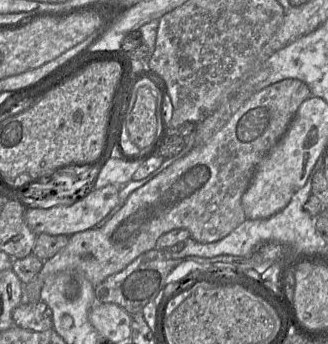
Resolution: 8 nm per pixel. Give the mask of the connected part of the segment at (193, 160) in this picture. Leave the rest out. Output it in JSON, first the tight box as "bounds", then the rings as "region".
{"bounds":[23,79,312,302],"region":[[[285,79],[253,94],[207,142],[193,147],[187,155],[133,191],[124,206],[104,226],[71,235],[68,244],[54,257],[44,261],[41,271],[24,285],[23,302],[40,302],[45,280],[61,271],[77,271],[96,286],[108,276],[123,270],[139,255],[154,249],[157,240],[174,229],[188,230],[191,238],[203,244],[226,237],[246,220],[242,195],[247,190],[257,165],[286,133],[298,108],[310,97],[312,94],[309,87],[298,79]]]}

